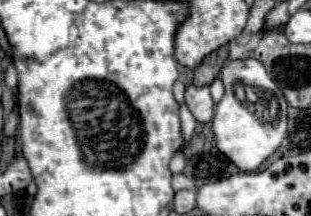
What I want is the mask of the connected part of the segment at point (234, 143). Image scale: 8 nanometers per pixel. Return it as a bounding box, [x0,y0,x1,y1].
[212,59,286,169]

